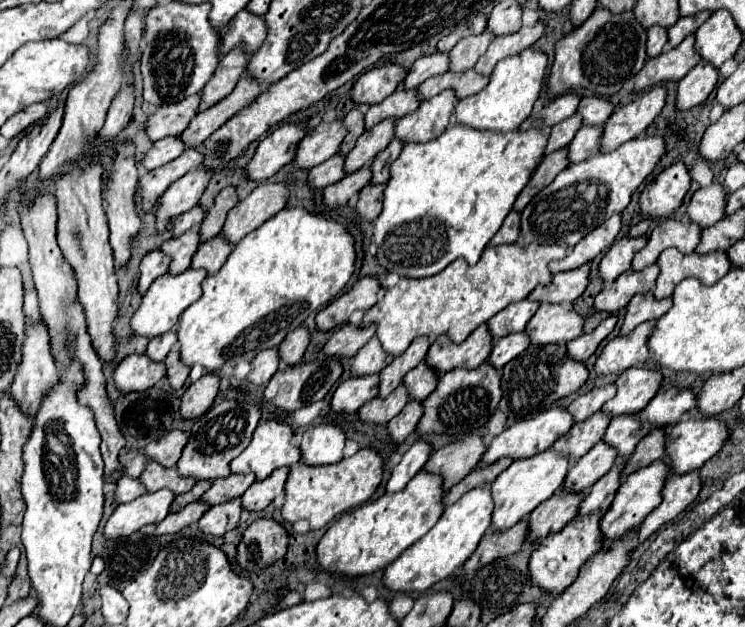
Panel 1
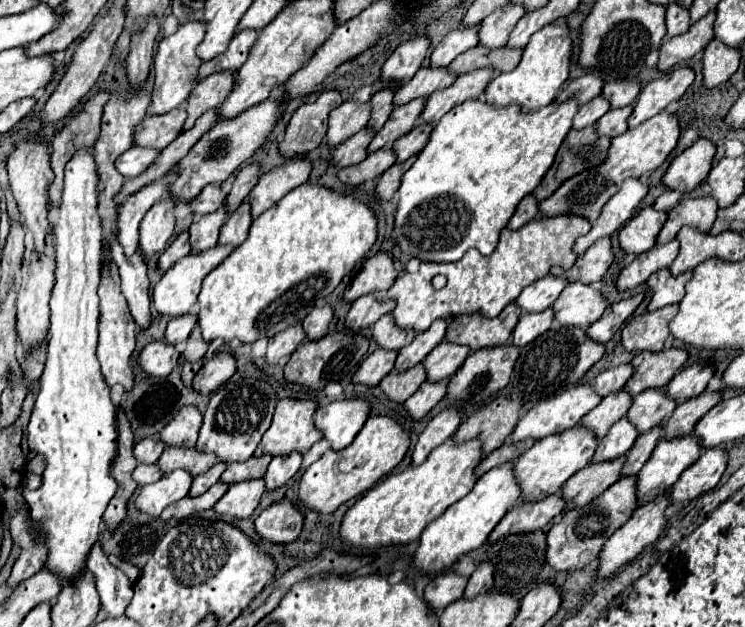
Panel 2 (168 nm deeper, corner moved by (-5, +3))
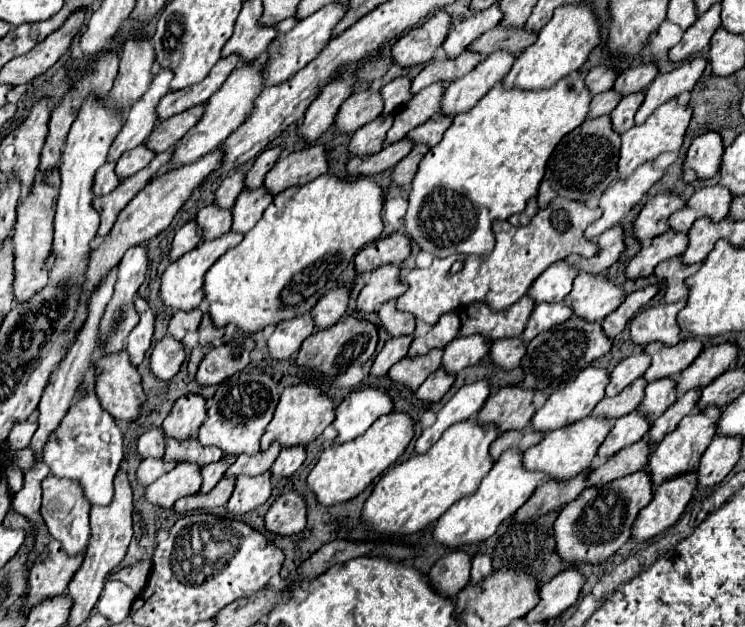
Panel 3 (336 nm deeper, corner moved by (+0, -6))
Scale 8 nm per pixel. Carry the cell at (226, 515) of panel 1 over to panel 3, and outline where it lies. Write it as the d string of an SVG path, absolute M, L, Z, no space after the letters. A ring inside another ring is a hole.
M265 472L263 476L239 476L235 490L225 506L225 510L233 516L243 516L257 506L261 506L271 496L271 474Z

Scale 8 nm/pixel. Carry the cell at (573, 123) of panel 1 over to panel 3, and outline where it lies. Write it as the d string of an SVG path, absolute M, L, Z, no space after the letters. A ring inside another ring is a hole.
M613 90L593 96L593 102L591 102L591 110L587 114L587 120L593 120L593 118L599 118L599 116L609 114L619 104L619 100L621 100L621 96L615 94Z

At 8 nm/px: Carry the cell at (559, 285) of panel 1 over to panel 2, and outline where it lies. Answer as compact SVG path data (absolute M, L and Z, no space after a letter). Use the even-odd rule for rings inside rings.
M598 239L576 263L572 269L568 271L558 271L552 269L552 273L562 275L564 279L568 277L568 281L582 281L582 283L598 283L604 273L608 271L608 267L614 261L614 253L612 253L612 241L608 239Z

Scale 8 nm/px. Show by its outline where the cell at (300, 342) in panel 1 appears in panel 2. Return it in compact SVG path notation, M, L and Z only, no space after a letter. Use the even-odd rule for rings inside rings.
M318 303L302 321L304 329L306 329L306 339L320 339L328 333L328 327L332 323L334 317L334 309L328 303Z

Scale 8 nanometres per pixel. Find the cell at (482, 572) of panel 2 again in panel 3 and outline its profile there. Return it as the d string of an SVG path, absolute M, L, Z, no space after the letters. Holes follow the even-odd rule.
M475 556L473 566L471 566L471 584L479 584L493 572L491 560L487 556Z

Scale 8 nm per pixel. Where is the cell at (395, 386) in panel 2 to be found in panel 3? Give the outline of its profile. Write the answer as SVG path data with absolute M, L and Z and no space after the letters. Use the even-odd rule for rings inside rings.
M431 350L425 356L415 356L415 358L399 360L389 370L391 382L403 384L411 392L415 392L427 380L427 376L433 374L441 366L441 352L443 350Z

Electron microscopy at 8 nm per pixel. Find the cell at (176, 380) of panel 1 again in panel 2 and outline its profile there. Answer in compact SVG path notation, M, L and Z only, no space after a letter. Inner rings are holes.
M194 327L190 339L186 341L186 349L184 349L182 357L184 357L186 361L200 361L200 359L204 357L204 353L208 351L208 345L210 345L210 343L204 343L204 339L202 339L202 335L200 335L200 329Z

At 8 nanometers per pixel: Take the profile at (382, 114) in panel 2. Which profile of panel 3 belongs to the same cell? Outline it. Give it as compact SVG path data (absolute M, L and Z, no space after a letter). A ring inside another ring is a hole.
M395 78L393 82L385 84L381 88L381 96L383 96L383 112L381 112L381 116L395 114L397 108L401 108L405 102L411 100L409 78Z

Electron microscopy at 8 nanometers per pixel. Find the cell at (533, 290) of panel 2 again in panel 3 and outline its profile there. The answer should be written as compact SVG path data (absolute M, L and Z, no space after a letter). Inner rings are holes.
M563 260L555 262L553 266L549 266L529 288L527 296L535 302L535 304L557 304L563 302L563 298L571 292L573 286L573 278L577 276L577 270L567 266Z

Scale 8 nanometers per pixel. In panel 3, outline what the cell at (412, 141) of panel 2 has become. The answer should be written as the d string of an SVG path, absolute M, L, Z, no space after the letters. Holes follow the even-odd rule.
M443 116L443 118L437 118L437 120L427 120L427 124L421 124L417 126L415 130L411 130L407 134L407 138L415 144L427 144L429 148L433 148L435 144L439 144L439 140L443 138L443 132L449 128L451 124L451 118Z

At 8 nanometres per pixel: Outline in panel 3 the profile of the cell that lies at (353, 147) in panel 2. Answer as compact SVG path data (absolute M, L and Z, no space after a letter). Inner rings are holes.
M387 116L387 118L375 118L373 122L359 128L349 142L349 158L371 156L379 152L383 148L383 138L391 128L391 124L393 124L393 118Z

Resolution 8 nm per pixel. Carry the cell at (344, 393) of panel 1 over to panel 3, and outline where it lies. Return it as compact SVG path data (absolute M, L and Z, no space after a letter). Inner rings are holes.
M405 336L405 338L399 338L399 340L387 340L387 344L383 346L383 350L377 354L373 366L371 366L371 376L385 376L387 370L399 362L401 358L405 358L407 350L409 350L409 344L411 344L413 336Z

